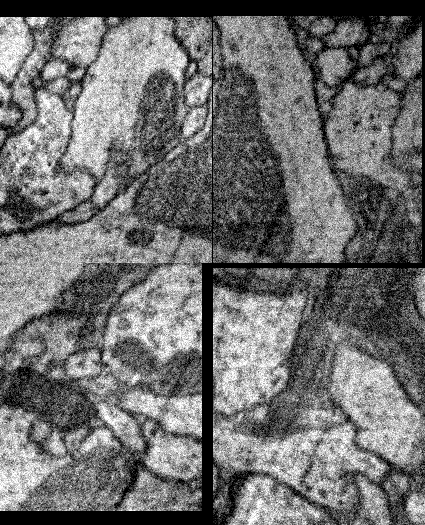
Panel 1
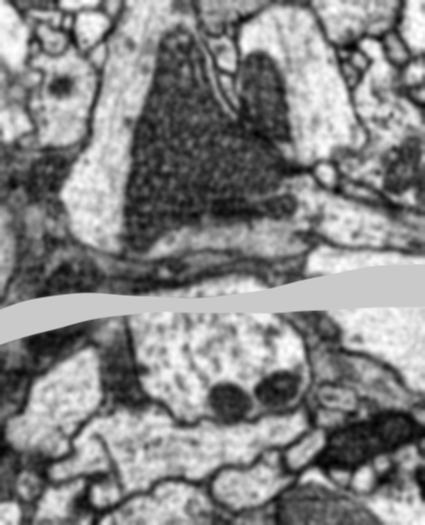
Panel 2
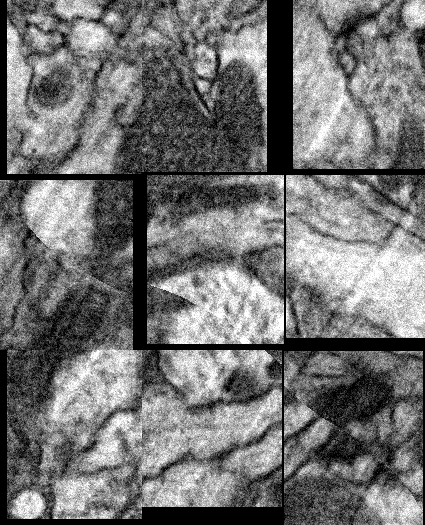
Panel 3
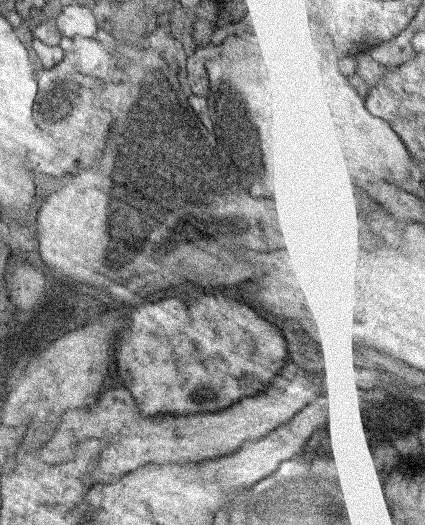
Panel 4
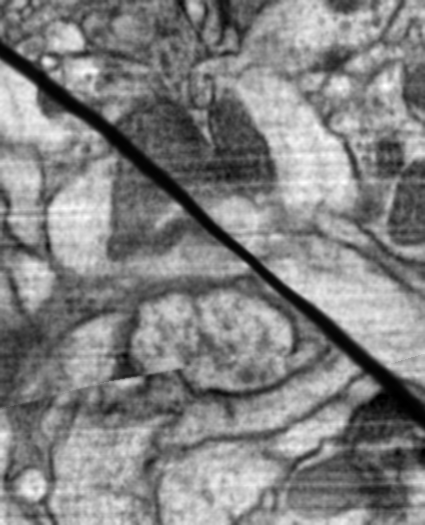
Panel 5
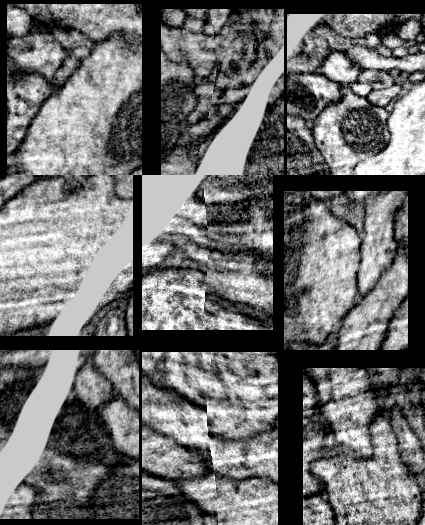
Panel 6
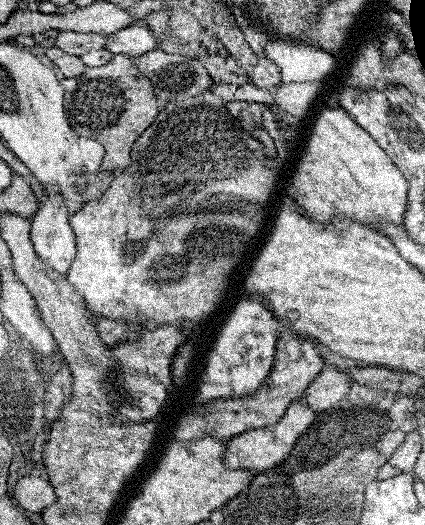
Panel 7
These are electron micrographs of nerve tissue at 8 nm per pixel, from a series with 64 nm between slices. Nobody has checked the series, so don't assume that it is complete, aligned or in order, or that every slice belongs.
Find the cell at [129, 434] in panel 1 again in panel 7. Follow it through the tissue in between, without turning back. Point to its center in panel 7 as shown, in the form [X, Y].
[332, 386]

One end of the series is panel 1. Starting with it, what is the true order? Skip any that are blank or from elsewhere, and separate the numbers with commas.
1, 2, 3, 4, 5, 6, 7

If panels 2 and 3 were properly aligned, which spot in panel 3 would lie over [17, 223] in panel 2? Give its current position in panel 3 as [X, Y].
[17, 256]

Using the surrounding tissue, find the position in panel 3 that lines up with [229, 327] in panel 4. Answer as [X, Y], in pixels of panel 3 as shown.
[240, 303]

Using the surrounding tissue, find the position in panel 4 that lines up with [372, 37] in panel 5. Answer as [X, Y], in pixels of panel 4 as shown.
[399, 26]

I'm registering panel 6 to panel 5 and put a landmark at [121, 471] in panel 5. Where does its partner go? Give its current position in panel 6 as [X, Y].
[357, 519]

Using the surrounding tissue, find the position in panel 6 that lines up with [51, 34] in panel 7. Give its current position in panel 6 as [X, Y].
[397, 72]

